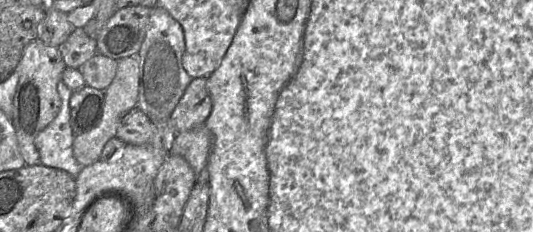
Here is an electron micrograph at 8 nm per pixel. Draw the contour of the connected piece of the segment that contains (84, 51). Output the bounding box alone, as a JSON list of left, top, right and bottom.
[58,28,97,69]

